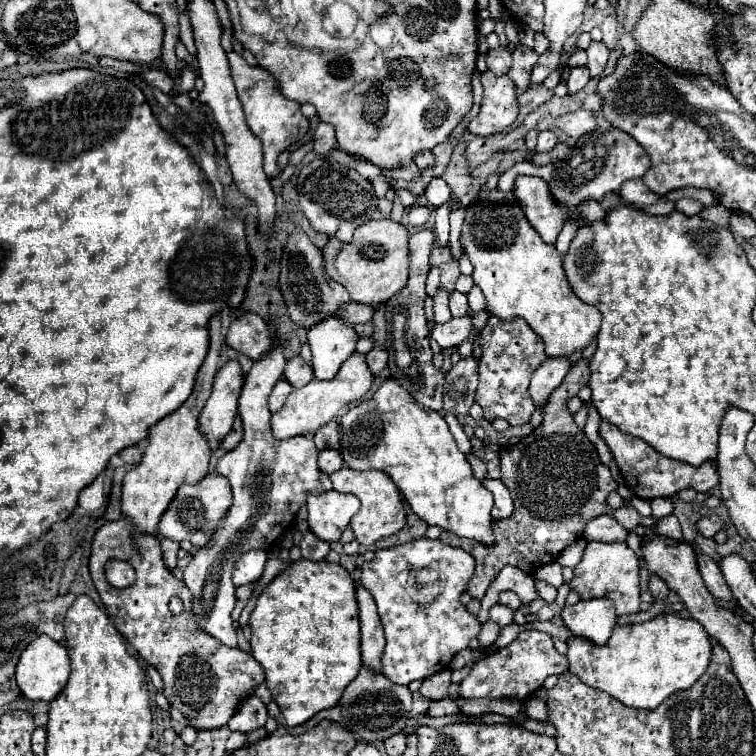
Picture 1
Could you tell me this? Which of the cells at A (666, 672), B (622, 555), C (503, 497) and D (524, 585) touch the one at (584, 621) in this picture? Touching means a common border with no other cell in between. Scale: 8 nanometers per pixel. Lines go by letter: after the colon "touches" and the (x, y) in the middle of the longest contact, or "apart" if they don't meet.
A: touches (593, 643)
B: touches (606, 599)
C: apart
D: apart

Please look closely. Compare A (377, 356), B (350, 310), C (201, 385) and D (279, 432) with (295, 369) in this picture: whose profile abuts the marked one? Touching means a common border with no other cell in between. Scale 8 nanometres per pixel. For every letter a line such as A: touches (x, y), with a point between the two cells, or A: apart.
A: apart
B: apart
C: apart
D: touches (305, 385)

